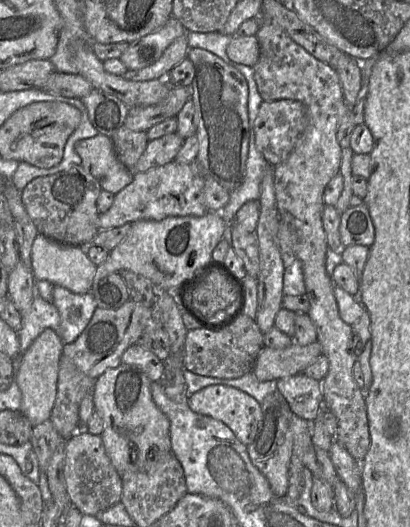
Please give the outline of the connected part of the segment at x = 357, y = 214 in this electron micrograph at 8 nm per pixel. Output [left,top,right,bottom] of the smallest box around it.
[339,204,375,247]

